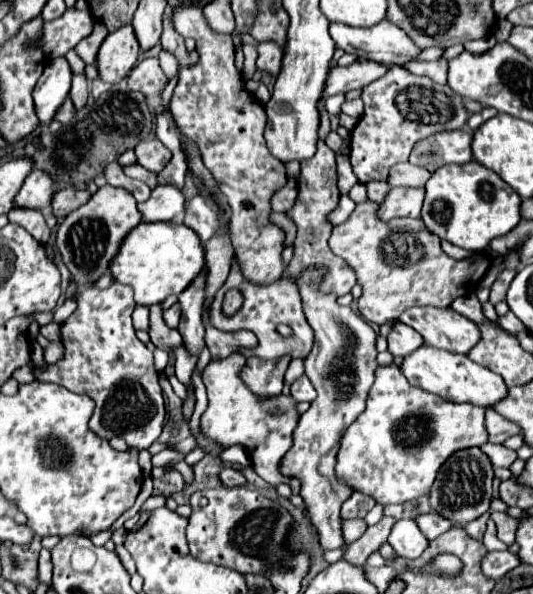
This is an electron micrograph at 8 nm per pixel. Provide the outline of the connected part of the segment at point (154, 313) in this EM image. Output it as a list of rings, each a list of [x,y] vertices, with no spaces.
[[[161,303],[157,305],[151,305],[149,307],[151,311],[151,341],[155,343],[155,347],[159,349],[165,349],[169,353],[169,349],[173,349],[173,345],[181,345],[181,335],[177,329],[171,329],[167,327],[167,323],[163,321],[163,309],[161,309]]]

